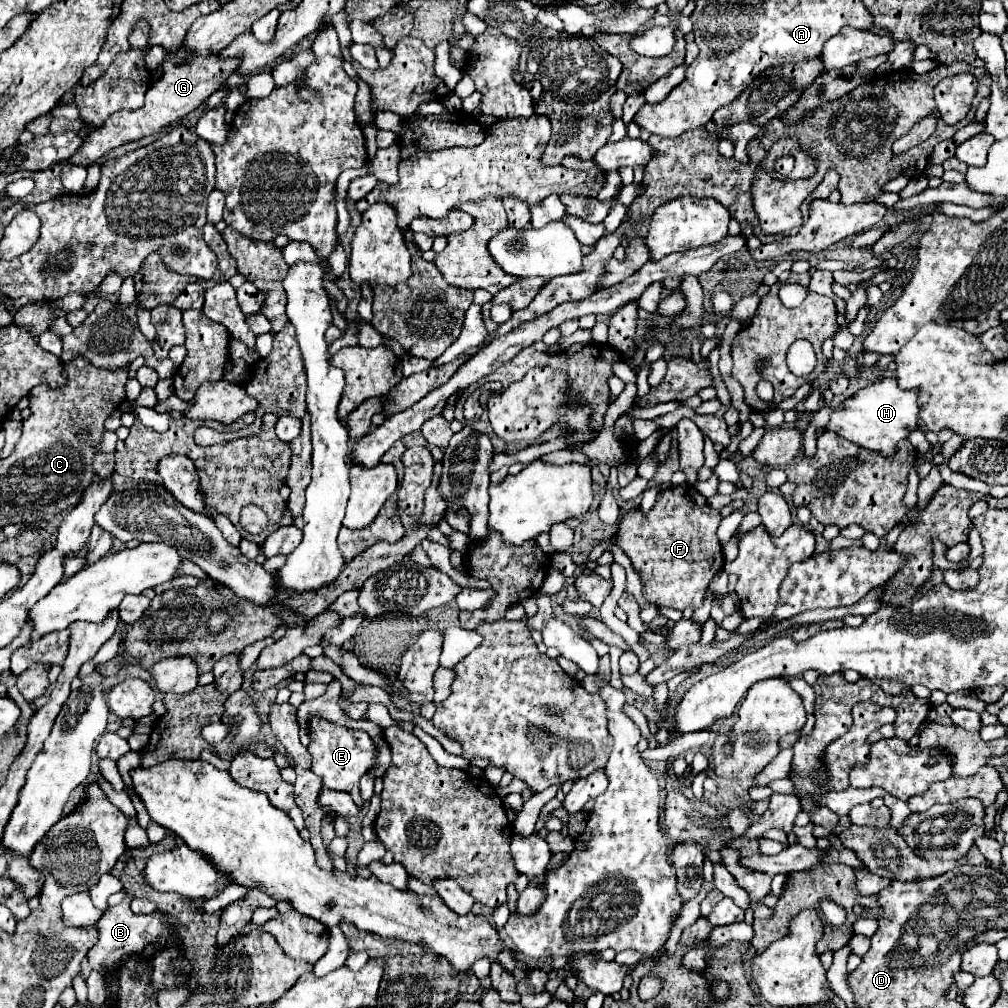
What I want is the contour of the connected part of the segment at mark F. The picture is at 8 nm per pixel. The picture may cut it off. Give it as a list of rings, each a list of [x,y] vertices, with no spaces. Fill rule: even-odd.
[[[694,487],[687,491],[661,491],[649,513],[631,509],[621,515],[617,545],[625,551],[639,573],[649,603],[673,609],[701,607],[709,581],[725,563],[721,543],[715,535],[719,521],[719,511],[709,507],[707,499]]]

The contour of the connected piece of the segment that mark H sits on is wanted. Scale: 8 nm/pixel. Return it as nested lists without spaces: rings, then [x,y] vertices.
[[[881,379],[873,385],[859,389],[853,397],[845,399],[843,409],[831,413],[831,419],[825,429],[845,437],[847,441],[853,441],[863,449],[877,451],[889,457],[897,451],[897,443],[909,437],[913,429],[917,429],[917,415],[919,415],[917,393],[899,389],[897,379]]]

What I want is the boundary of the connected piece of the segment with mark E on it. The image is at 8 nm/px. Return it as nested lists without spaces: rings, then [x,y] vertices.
[[[313,717],[309,723],[309,737],[311,737],[311,743],[307,749],[311,751],[311,757],[313,757],[313,765],[311,765],[313,773],[317,773],[323,779],[323,785],[327,789],[347,791],[353,797],[353,801],[359,807],[363,807],[363,799],[359,795],[359,779],[363,773],[369,771],[375,757],[375,747],[369,735],[363,731],[339,727],[321,717]]]

